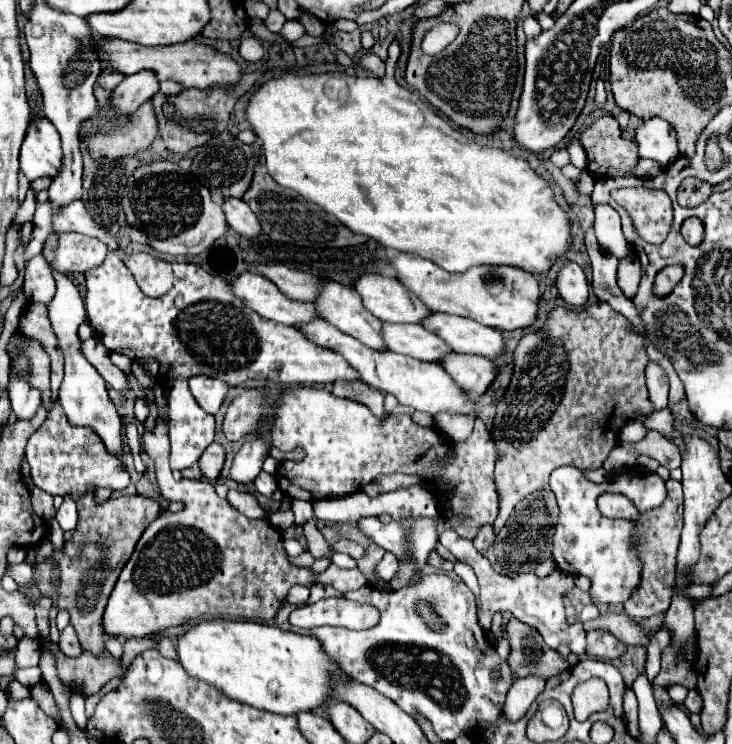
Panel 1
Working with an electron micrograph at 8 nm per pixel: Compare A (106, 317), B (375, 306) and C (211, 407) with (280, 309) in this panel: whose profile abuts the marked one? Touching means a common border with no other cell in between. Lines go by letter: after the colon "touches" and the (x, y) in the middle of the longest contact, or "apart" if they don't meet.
A: touches (256, 311)
B: apart
C: apart

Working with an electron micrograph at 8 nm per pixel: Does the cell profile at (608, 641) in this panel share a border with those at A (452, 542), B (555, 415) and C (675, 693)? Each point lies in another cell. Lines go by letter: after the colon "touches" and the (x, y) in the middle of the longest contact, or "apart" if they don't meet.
A: touches (586, 643)
B: apart
C: apart

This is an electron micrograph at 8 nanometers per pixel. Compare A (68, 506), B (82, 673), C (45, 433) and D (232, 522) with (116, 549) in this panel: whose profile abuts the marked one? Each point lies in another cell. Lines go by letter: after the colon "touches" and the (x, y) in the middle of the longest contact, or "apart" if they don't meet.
A: touches (77, 514)
B: touches (93, 652)
C: touches (86, 491)
D: touches (120, 573)

